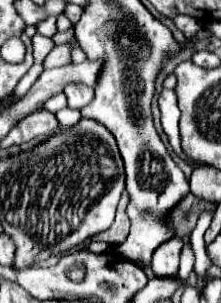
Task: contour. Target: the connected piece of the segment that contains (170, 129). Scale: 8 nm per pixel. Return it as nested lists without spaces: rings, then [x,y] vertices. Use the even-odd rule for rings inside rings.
[[[163,89],[159,93],[159,111],[161,111],[161,125],[163,125],[163,131],[171,143],[171,149],[173,153],[183,159],[191,169],[199,169],[201,163],[189,159],[183,149],[181,149],[181,137],[179,137],[179,107],[177,107],[177,97],[175,97],[175,91],[169,91],[169,89]]]

